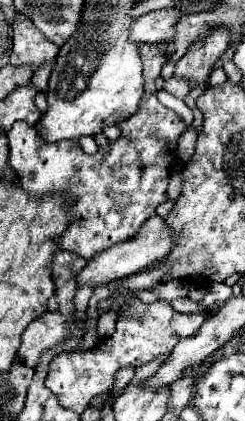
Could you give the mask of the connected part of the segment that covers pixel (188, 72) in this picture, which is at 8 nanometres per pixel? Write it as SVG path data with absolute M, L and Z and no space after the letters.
M213 29L213 33L207 33L205 41L197 41L197 45L193 45L193 49L175 63L173 77L183 77L193 85L207 85L207 79L219 57L225 53L229 41L227 31Z

